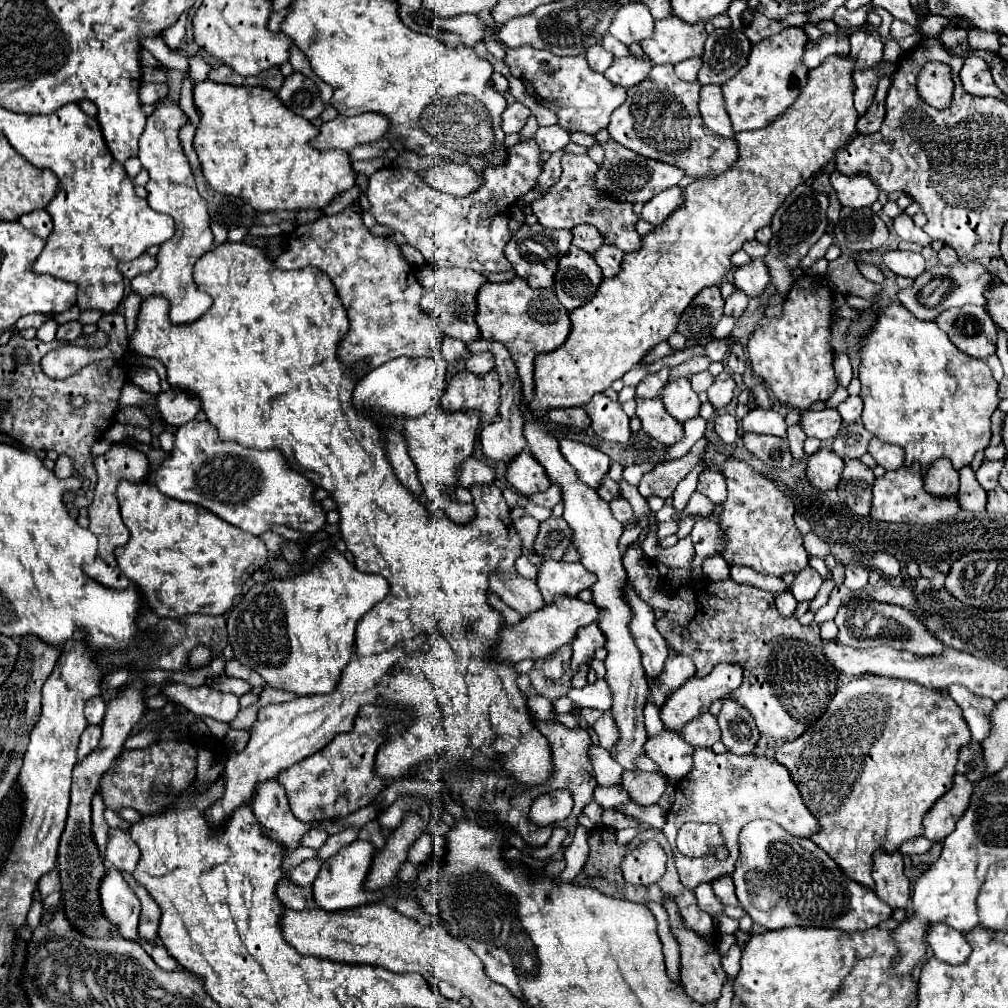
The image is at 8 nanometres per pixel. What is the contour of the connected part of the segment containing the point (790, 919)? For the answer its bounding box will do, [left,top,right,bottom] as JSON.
[732,821,892,931]

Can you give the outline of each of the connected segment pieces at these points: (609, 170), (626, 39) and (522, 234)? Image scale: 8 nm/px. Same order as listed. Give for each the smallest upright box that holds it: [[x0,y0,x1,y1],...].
[[594,139,684,203],[610,1,654,45],[504,223,572,289]]

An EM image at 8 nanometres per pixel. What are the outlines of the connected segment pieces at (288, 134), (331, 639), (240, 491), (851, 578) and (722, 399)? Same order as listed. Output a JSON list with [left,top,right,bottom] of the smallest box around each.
[[194,79,354,211],[226,545,390,695],[154,421,326,535],[844,563,868,591],[708,371,736,411]]

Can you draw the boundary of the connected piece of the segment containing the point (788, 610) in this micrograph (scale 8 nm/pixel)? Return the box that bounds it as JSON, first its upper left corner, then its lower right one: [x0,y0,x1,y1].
[776,591,798,617]

